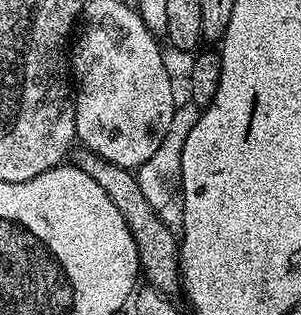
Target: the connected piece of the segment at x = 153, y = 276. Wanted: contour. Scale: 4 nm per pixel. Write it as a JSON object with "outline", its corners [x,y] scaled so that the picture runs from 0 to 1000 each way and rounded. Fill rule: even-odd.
{"outline":[[[243,473],[233,502],[272,546],[286,546],[286,559],[299,559],[299,571],[312,571],[312,584],[339,597],[339,610],[352,610],[352,622],[365,622],[365,635],[379,635],[379,660],[405,673],[405,698],[419,698],[445,749],[445,775],[465,816],[465,854],[475,879],[492,879],[488,905],[502,917],[538,924],[551,940],[581,937],[581,921],[588,930],[605,908],[591,756],[581,740],[571,746],[568,724],[532,695],[542,689],[525,670],[498,660],[485,622],[472,622],[472,597],[458,597],[449,549],[392,521],[365,521],[365,508],[339,508],[339,495],[326,495],[309,476]]]}

